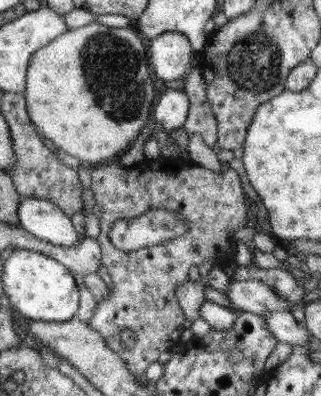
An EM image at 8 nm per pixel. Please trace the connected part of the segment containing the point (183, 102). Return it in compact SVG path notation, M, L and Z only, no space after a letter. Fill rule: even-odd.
M168 88L155 106L153 116L165 131L179 129L187 120L189 99L185 91Z

